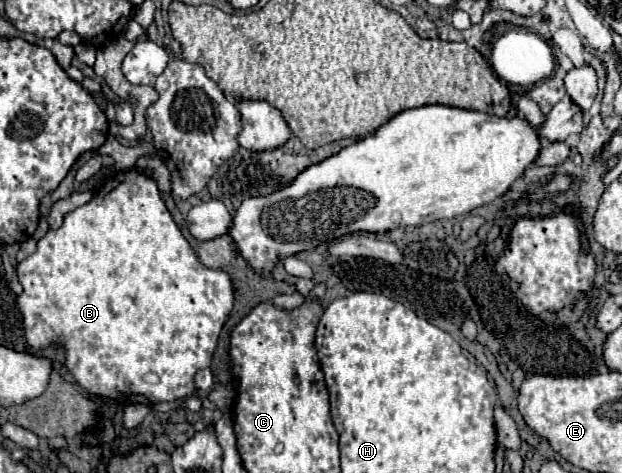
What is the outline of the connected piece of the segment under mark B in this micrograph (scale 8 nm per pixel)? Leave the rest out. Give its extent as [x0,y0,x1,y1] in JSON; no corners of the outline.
[16,169,234,405]

